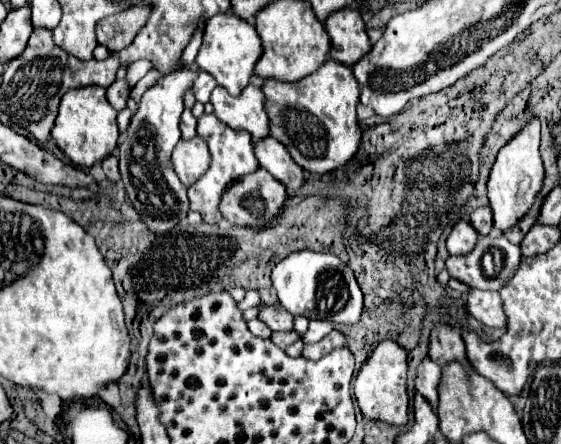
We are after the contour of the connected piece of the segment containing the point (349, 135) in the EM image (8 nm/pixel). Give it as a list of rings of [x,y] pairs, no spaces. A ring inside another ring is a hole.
[[[328,58],[328,64],[322,64],[312,76],[304,76],[304,84],[262,80],[262,92],[266,96],[264,108],[270,118],[270,136],[282,142],[306,172],[332,172],[356,154],[362,136],[356,122],[358,82],[346,64]]]

